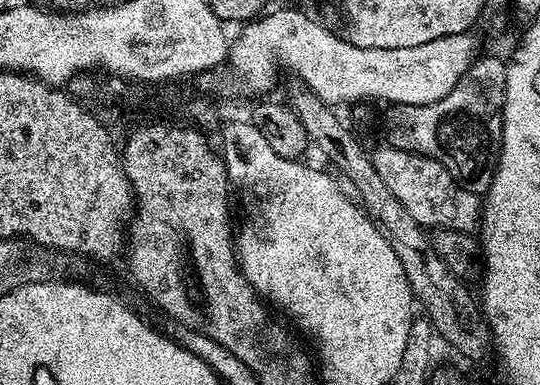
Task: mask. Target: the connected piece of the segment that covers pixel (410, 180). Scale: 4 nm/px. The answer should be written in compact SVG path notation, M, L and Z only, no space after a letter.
M385 143L384 148L372 148L370 155L374 170L382 182L406 206L406 211L414 222L418 222L425 230L437 228L449 228L459 232L472 232L479 225L480 213L482 211L482 200L477 193L464 187L455 176L442 166L433 156L423 156L417 152L407 152L393 144Z

